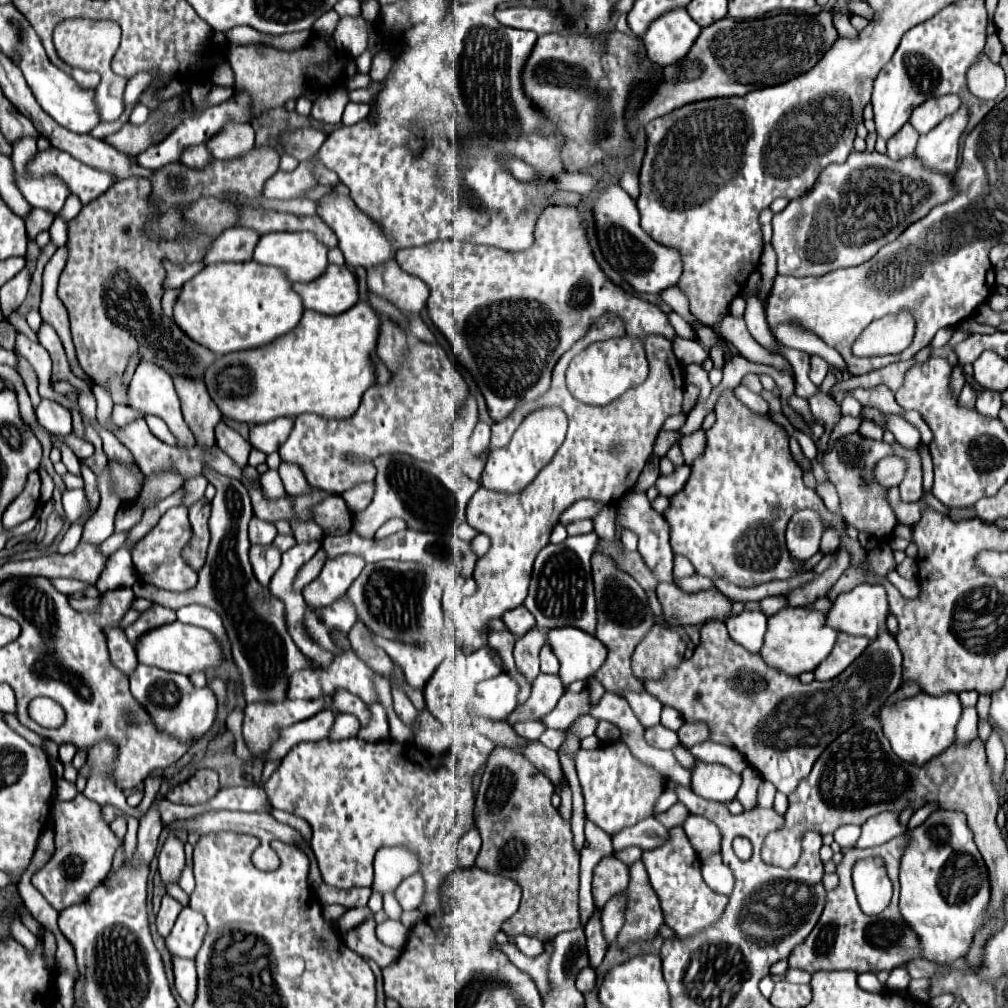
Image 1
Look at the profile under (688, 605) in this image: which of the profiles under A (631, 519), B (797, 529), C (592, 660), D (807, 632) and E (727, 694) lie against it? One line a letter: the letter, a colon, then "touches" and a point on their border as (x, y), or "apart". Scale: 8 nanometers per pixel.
A: touches (666, 582)
B: apart
C: apart
D: apart
E: touches (714, 618)

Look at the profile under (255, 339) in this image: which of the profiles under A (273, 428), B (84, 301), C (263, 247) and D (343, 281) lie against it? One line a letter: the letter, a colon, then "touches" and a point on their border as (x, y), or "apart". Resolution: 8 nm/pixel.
A: apart
B: touches (193, 339)
C: touches (276, 267)
D: touches (299, 296)

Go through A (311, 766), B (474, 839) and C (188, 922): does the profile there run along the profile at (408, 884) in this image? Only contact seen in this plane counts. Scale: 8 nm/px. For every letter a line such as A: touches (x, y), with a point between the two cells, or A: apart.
A: touches (424, 888)
B: apart
C: apart

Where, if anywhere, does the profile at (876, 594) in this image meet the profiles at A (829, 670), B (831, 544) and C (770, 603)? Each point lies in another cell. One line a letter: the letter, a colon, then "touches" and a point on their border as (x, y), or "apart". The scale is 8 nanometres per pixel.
A: touches (856, 635)
B: apart
C: apart

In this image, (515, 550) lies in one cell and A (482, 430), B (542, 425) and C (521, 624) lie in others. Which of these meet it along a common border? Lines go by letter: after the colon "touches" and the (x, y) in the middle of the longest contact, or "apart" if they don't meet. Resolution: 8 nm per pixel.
A: touches (489, 437)
B: touches (512, 437)
C: touches (511, 609)

